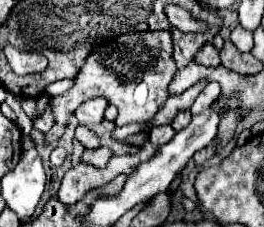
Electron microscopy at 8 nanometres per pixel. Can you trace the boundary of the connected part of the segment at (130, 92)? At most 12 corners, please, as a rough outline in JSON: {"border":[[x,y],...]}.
{"border":[[168,31],[96,47],[50,99],[56,143],[76,107],[104,97],[116,127],[150,121],[176,63]]}

